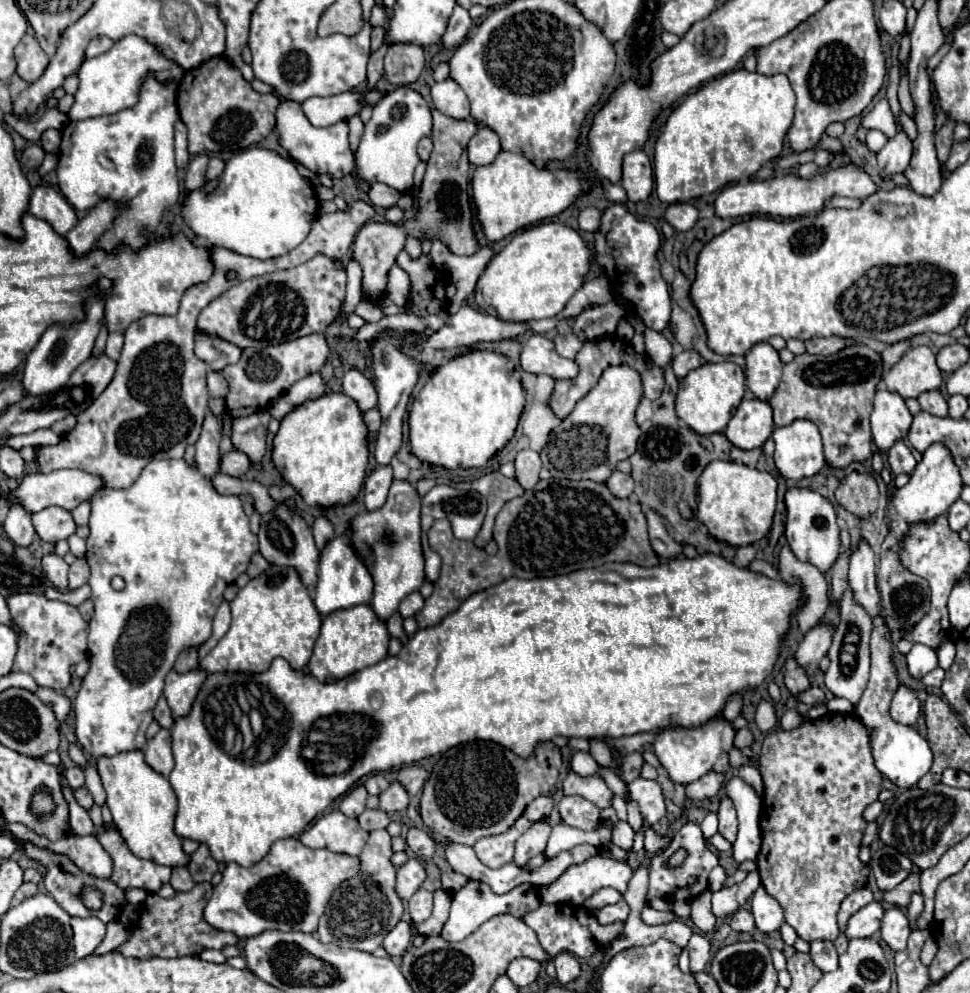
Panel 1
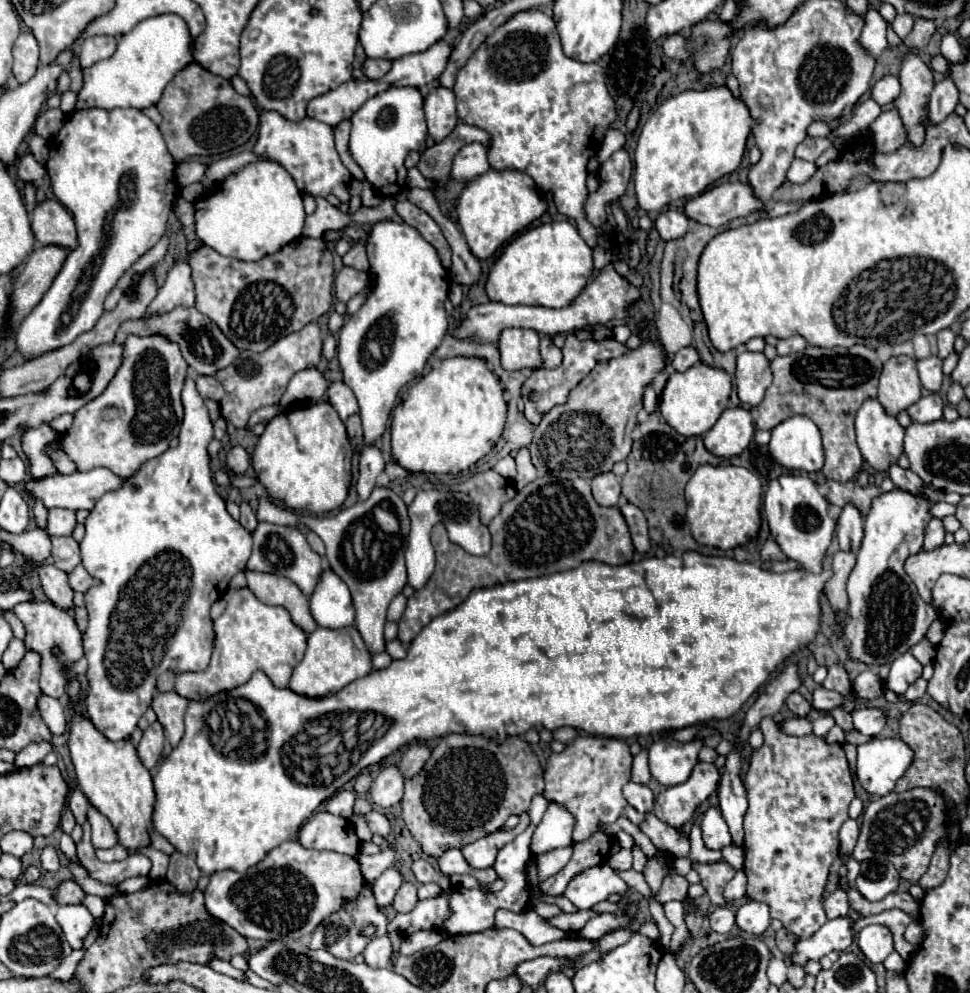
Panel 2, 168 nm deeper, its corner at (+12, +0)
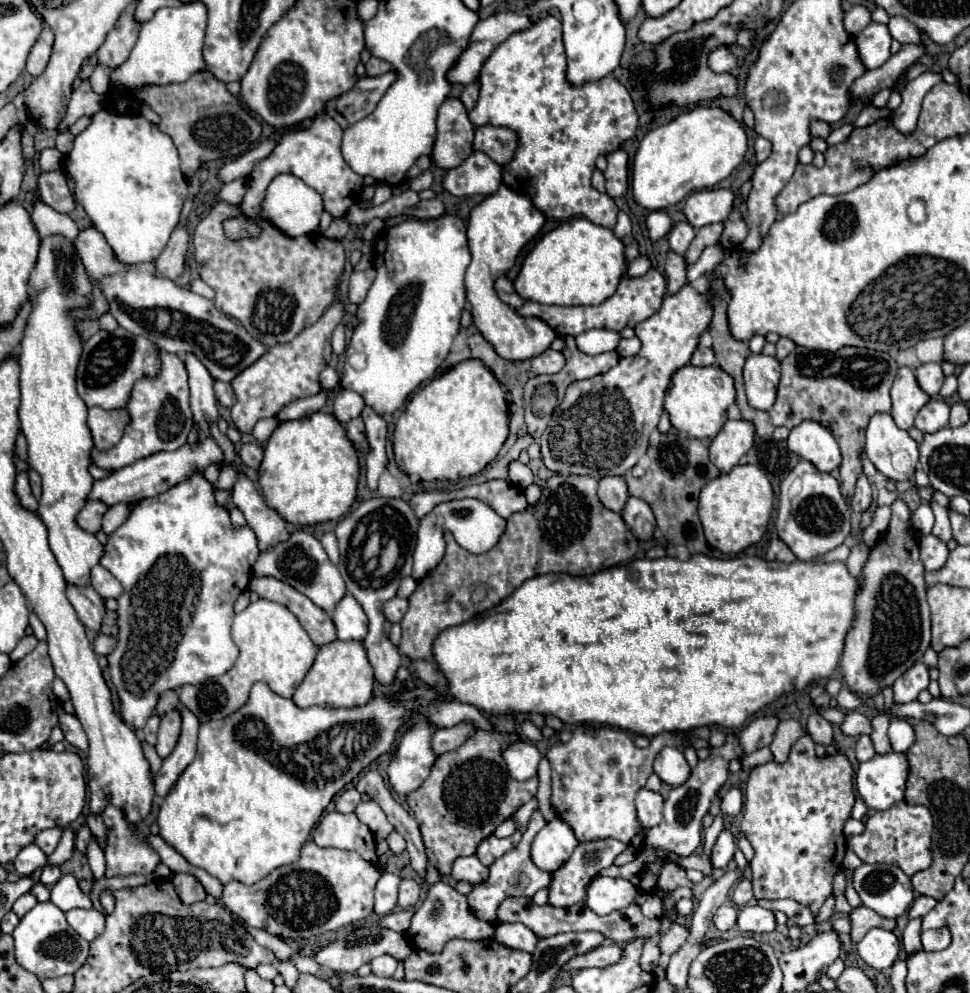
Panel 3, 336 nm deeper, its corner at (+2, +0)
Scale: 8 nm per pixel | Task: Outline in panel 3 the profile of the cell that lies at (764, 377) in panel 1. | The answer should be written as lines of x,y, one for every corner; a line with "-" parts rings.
750,354
744,366
744,386
752,408
770,410
780,382
780,362
774,356

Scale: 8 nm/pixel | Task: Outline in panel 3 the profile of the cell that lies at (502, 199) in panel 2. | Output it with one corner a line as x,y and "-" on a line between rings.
500,184
500,188
486,196
480,204
476,204
468,218
468,246
472,254
472,262
466,270
466,292
468,302
472,304
472,318
482,336
496,348
496,352
504,360
522,362
540,356
546,352
556,338
556,332
540,318
522,318
516,314
516,310
508,308
504,302
498,300
492,284
496,276
502,276
508,272
520,250
540,232
546,216
542,212
536,212
532,200
526,194
518,194
506,184

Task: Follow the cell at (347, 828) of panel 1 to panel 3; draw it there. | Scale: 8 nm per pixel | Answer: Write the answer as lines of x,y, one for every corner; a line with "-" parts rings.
328,812
314,828
314,842
322,848
356,850
368,862
378,860
372,832
354,814

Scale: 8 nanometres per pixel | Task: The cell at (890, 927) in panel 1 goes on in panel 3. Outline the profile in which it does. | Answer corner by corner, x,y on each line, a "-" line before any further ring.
872,928
860,942
858,942
858,954
862,960
876,968
886,970
890,968
900,952
900,942
894,932
884,928

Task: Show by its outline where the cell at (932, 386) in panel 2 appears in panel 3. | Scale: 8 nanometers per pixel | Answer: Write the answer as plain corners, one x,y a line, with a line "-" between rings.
922,364
916,370
916,378
920,380
920,386
930,394
930,396
938,396
942,384
944,384
944,372
940,364

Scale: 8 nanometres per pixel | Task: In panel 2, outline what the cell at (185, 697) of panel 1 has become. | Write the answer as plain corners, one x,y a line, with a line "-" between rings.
166,692
166,694
156,694
152,700
152,708
158,716
158,722
164,726
164,752
162,760
180,744
184,736
184,712
186,712
188,700
178,696
176,692

